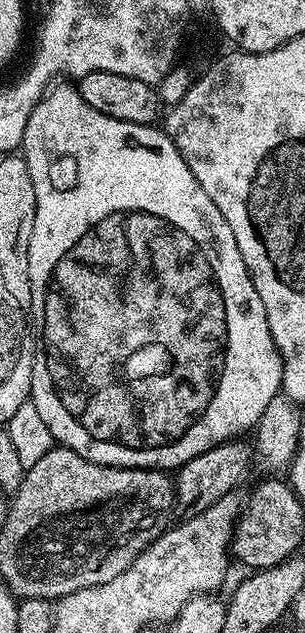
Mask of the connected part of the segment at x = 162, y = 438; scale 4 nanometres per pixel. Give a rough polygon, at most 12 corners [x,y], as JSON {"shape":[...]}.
{"shape":[[70,83],[36,191],[30,400],[177,470],[282,388],[220,207]]}

